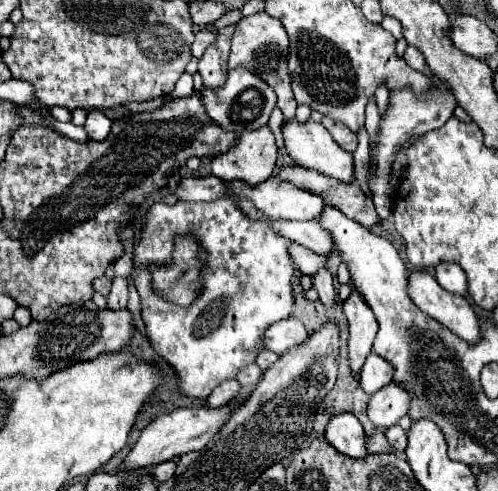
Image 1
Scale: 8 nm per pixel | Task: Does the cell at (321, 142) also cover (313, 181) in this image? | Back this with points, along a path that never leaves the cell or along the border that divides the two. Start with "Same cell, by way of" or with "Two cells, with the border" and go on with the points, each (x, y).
Two cells, with the border (295, 163), (346, 184), (355, 183)

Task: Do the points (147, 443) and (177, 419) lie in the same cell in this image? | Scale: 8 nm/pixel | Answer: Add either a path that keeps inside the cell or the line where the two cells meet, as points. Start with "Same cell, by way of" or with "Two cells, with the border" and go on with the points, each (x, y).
Same cell, by way of (163, 431)

